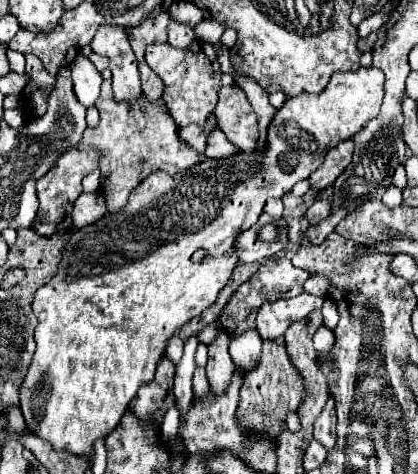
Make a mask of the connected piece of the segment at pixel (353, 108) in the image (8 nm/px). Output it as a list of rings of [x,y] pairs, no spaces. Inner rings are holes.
[[[359,68],[355,72],[335,72],[327,84],[327,88],[321,94],[299,94],[295,98],[287,98],[285,104],[275,112],[275,118],[271,120],[271,126],[267,130],[267,150],[263,150],[263,154],[259,154],[259,150],[253,152],[239,152],[235,158],[225,158],[223,162],[215,162],[213,158],[203,156],[201,166],[195,166],[195,170],[185,170],[183,174],[177,174],[175,178],[171,178],[169,174],[151,174],[149,178],[145,178],[131,194],[129,194],[129,202],[125,204],[125,208],[117,210],[117,212],[105,212],[103,218],[99,218],[97,222],[83,226],[79,230],[73,230],[67,238],[67,242],[63,244],[63,258],[59,262],[57,274],[55,278],[51,278],[51,282],[47,282],[45,286],[41,286],[35,292],[35,300],[33,300],[33,312],[39,318],[39,326],[35,328],[35,342],[37,342],[37,350],[33,354],[33,360],[29,364],[27,376],[21,384],[21,412],[27,424],[27,430],[37,434],[39,438],[45,438],[53,448],[57,450],[67,450],[71,454],[79,454],[79,456],[93,456],[93,442],[97,438],[105,438],[121,420],[121,416],[125,414],[125,410],[129,408],[129,402],[135,398],[137,390],[141,384],[151,382],[157,362],[163,358],[165,348],[169,338],[177,332],[177,328],[181,328],[183,324],[187,324],[191,318],[199,316],[205,308],[209,308],[217,294],[221,292],[221,288],[229,282],[231,272],[237,264],[235,256],[229,256],[229,250],[233,248],[235,238],[251,228],[261,212],[263,206],[269,198],[281,198],[283,194],[291,192],[293,184],[297,184],[299,180],[309,178],[311,172],[315,172],[327,150],[331,150],[333,146],[337,146],[341,140],[355,136],[363,124],[367,120],[371,120],[377,112],[379,112],[379,104],[381,104],[381,96],[383,96],[383,72],[379,68]],[[291,126],[295,126],[297,130],[303,130],[307,134],[291,134]],[[203,248],[207,252],[207,256],[201,262],[193,262],[191,254],[195,250]]]

